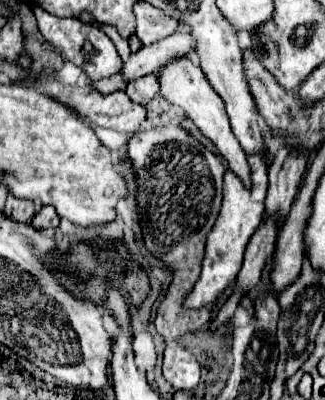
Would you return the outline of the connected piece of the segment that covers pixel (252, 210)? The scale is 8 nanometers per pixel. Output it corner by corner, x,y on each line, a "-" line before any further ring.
247,154
247,162
251,166
251,188
243,186
241,178
233,170
227,170
223,176
223,204
221,212
215,220
215,226
207,234
205,244
205,258
201,262
201,274
193,288
185,294
183,306
185,308
203,308
207,304
213,304
219,300
219,296
235,282
241,264
243,264
243,252
251,238
251,234
257,230
257,226
263,220
265,214
265,194
267,194
267,154

